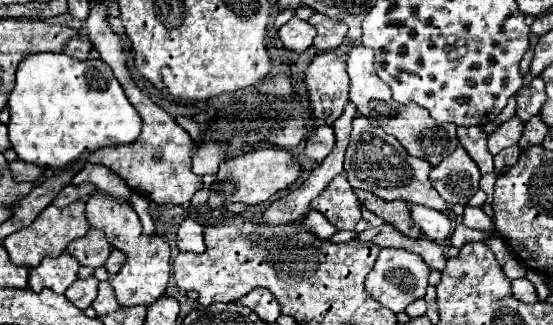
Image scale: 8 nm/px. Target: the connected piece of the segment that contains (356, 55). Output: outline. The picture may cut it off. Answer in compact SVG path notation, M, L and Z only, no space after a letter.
M354 45L348 53L346 65L348 65L348 75L350 75L350 99L358 107L360 115L364 115L374 127L382 127L388 135L394 135L410 155L424 159L430 165L438 165L446 155L450 155L460 145L456 137L456 125L436 123L424 107L416 103L402 105L392 99L390 89L382 83L382 79L374 71L372 49L364 45Z

